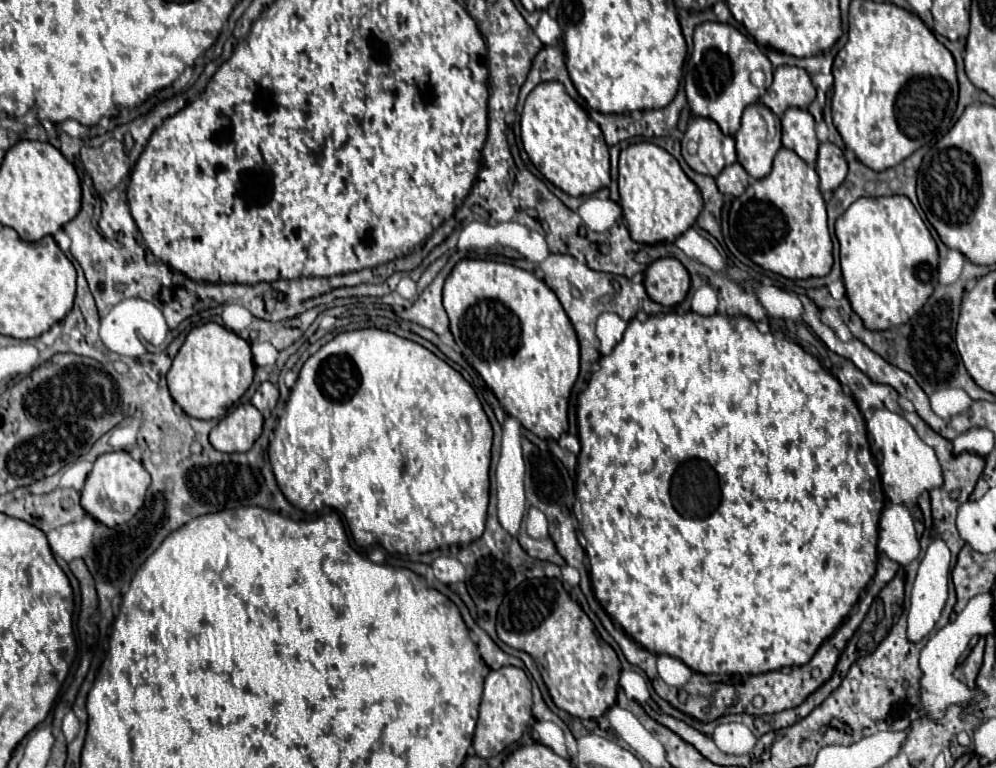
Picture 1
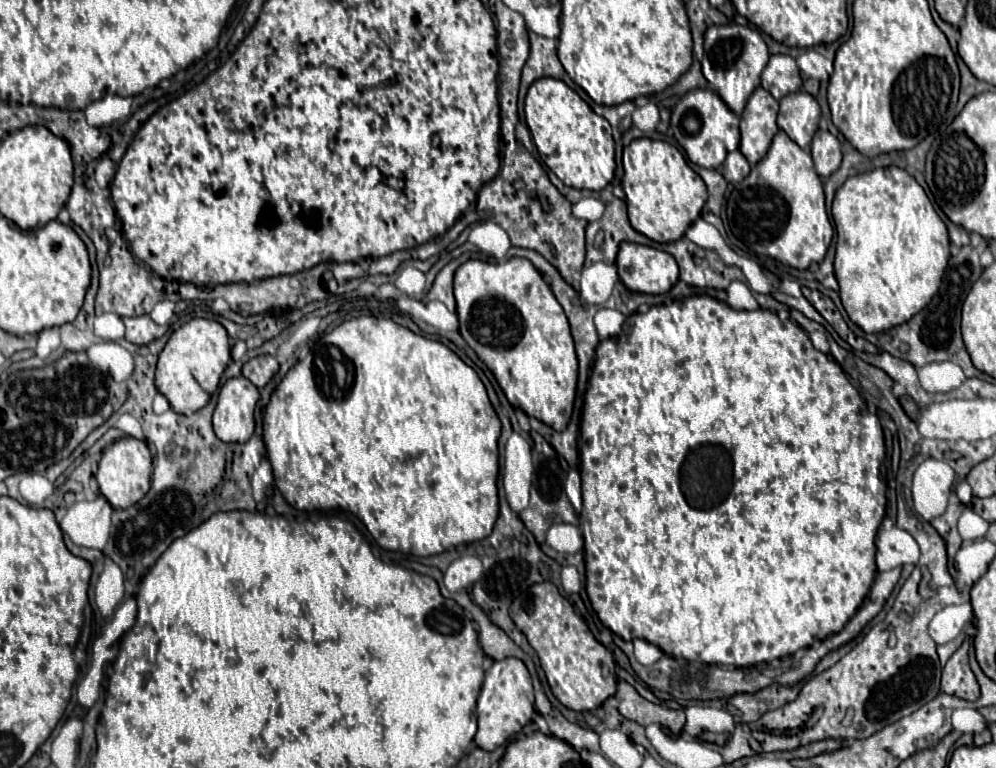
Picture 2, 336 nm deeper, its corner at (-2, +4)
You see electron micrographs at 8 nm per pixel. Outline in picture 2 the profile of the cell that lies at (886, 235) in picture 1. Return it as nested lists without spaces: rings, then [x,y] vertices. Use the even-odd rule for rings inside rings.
[[[875,169],[865,175],[849,177],[839,187],[831,215],[837,229],[835,277],[839,281],[841,303],[849,319],[865,333],[879,333],[915,317],[937,293],[949,261],[947,227],[935,213],[923,187],[903,169]]]

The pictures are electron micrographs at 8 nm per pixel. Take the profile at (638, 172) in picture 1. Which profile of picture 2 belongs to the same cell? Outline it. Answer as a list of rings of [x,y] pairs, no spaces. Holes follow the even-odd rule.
[[[643,137],[635,139],[624,149],[622,163],[624,176],[621,185],[631,227],[657,243],[681,239],[707,203],[707,189],[703,181],[699,181],[699,175],[687,165],[683,153],[665,141]]]

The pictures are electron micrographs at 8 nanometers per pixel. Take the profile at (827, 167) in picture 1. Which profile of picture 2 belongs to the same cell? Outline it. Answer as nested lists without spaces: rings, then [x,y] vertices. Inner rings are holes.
[[[817,131],[811,143],[811,157],[819,177],[829,177],[841,165],[841,143],[829,131]]]

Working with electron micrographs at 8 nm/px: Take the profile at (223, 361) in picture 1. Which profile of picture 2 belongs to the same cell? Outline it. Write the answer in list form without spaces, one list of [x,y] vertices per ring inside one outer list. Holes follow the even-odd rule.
[[[191,319],[181,325],[167,341],[159,355],[155,385],[167,397],[171,407],[181,415],[203,409],[219,387],[219,379],[231,361],[231,339],[225,327],[211,319]]]

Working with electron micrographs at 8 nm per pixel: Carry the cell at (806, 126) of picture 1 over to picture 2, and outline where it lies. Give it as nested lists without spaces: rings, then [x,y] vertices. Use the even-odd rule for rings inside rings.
[[[805,91],[789,93],[781,99],[781,109],[777,117],[779,129],[783,129],[801,149],[811,145],[821,117],[819,103]]]

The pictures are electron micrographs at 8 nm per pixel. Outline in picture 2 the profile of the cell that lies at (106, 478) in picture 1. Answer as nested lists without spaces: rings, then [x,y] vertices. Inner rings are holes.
[[[125,437],[125,439],[115,441],[113,445],[109,445],[103,451],[103,455],[101,455],[95,479],[97,479],[101,495],[115,509],[129,509],[129,507],[133,507],[149,491],[151,453],[149,453],[147,443],[139,441],[139,439],[133,439],[133,437]]]

